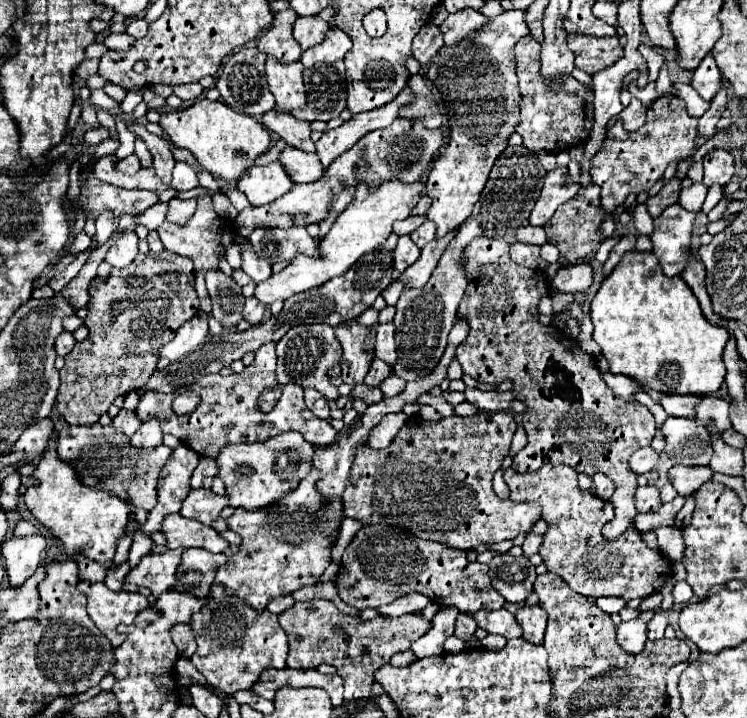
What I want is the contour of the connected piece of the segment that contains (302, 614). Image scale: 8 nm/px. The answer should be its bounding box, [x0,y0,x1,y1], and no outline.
[280,600,430,700]

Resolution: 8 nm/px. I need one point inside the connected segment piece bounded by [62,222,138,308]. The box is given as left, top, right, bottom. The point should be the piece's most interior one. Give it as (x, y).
(77, 292)

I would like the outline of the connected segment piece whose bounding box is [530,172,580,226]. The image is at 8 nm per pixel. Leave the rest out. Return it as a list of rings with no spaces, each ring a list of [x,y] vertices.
[[[556,172],[556,178],[554,180],[546,180],[544,182],[544,188],[540,192],[540,198],[530,214],[530,224],[532,226],[544,226],[550,218],[552,218],[552,212],[556,212],[556,208],[564,202],[568,202],[572,196],[576,196],[578,192],[578,184],[570,184],[570,186],[560,186],[560,178],[558,178],[558,172]]]

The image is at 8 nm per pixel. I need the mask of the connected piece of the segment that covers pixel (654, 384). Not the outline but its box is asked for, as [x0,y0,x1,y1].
[590,252,728,394]

